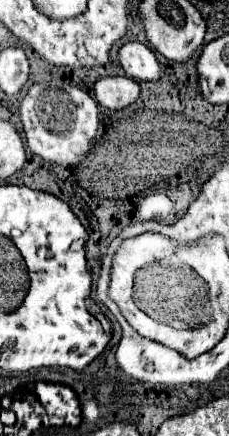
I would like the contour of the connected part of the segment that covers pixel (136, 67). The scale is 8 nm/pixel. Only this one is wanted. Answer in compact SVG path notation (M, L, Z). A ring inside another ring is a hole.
M142 43L122 45L118 59L126 75L136 81L158 81L162 77L162 69L154 51Z

